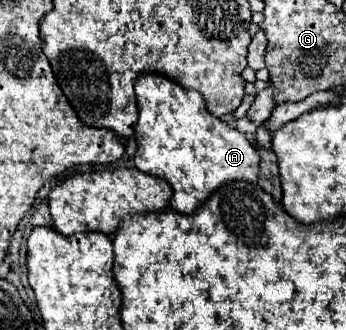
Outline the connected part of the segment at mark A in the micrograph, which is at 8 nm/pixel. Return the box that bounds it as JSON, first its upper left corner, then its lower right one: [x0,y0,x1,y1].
[134,73,260,215]

